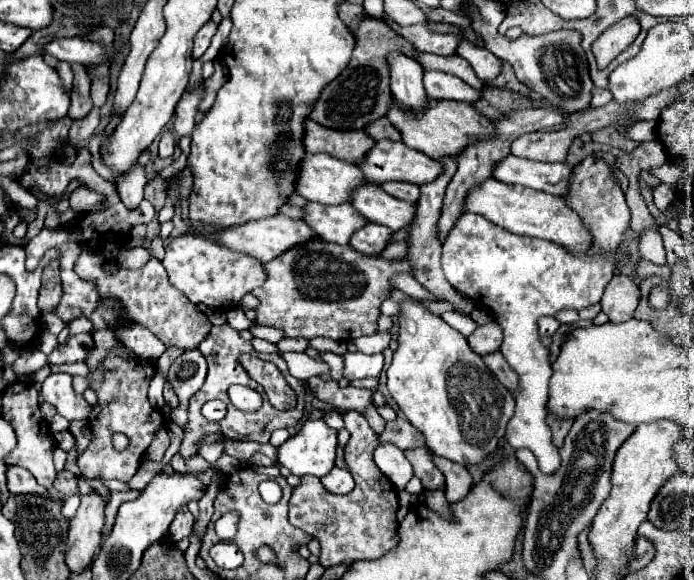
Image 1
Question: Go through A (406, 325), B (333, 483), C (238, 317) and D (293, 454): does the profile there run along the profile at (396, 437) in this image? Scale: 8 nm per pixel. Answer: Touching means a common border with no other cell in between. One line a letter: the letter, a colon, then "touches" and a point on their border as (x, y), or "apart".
A: touches (417, 429)
B: apart
C: apart
D: apart

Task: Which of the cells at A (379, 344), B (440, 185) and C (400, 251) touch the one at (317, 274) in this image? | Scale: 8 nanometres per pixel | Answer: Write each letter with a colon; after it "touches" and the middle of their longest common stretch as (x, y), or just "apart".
A: touches (362, 336)
B: touches (408, 264)
C: touches (390, 260)

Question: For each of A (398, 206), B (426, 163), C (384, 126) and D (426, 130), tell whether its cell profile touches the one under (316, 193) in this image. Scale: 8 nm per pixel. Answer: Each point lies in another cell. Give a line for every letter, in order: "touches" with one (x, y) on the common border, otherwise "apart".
A: touches (355, 188)
B: touches (361, 172)
C: apart
D: apart

